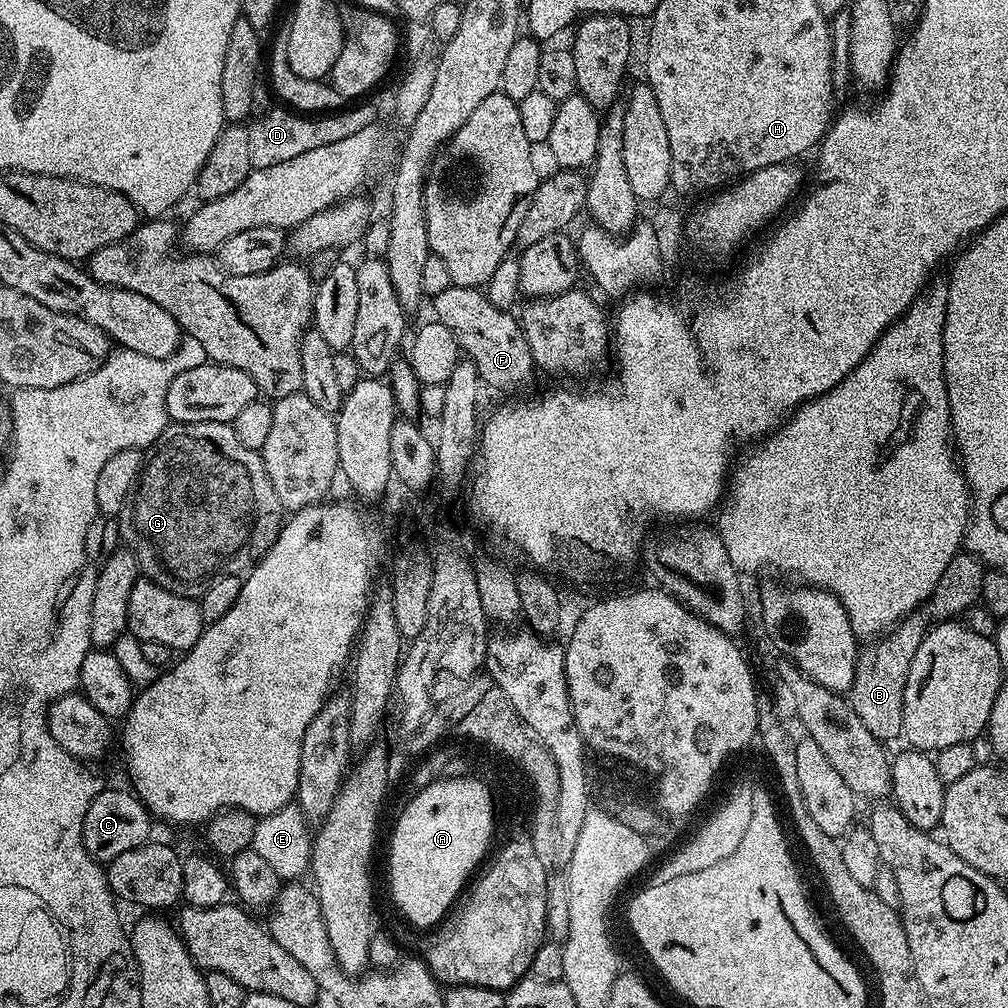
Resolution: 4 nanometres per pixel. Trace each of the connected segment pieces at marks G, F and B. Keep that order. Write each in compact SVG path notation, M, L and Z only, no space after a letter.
M218 422L169 423L151 452L144 465L144 471L140 474L140 479L136 481L136 487L128 495L126 506L121 510L118 517L120 539L138 558L141 573L147 579L153 580L158 586L162 586L179 596L199 598L219 576L247 573L257 560L261 560L268 553L270 546L278 538L286 519L286 509L278 502L278 494L274 494L274 486L270 486L270 474L266 474L266 466L259 451L250 446L242 446L242 442L238 442L238 434L234 434L231 424L219 424Z
M453 284L442 294L431 297L435 319L452 331L460 343L461 353L475 362L481 381L500 392L516 392L532 380L534 365L530 346L520 329L520 321L511 311L496 309L480 288L463 288Z
M967 550L961 551L950 562L950 566L946 566L938 586L932 592L932 597L926 602L929 620L923 616L923 611L917 610L911 616L905 616L887 634L881 635L875 642L869 643L872 644L869 648L861 647L859 649L856 657L856 681L853 682L850 689L850 703L852 709L858 714L858 718L862 718L866 730L870 730L870 734L874 734L874 738L878 738L882 742L889 742L888 740L894 739L895 736L899 737L903 733L902 702L906 690L906 674L910 674L910 662L914 662L914 653L918 650L918 646L922 646L922 638L930 627L930 621L943 622L951 620L959 617L967 608L977 607L982 594L982 578L985 571L985 565L981 564L976 556Z

